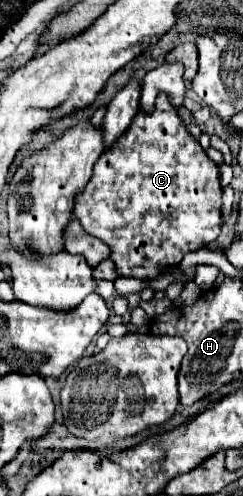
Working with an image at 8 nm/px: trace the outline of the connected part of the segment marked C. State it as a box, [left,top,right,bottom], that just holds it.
[75,95,221,279]

